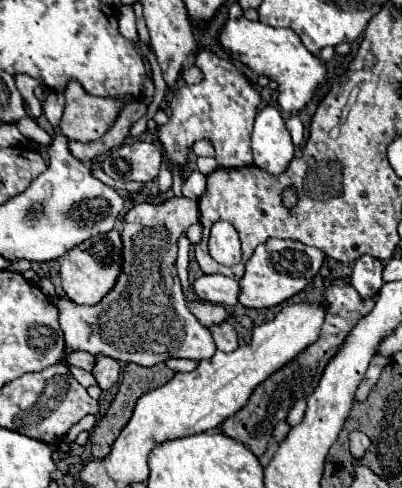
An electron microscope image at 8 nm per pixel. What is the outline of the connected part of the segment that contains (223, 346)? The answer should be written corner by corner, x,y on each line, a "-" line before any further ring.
224,321
224,323
220,323
220,325
212,325
210,331
212,331
214,343
216,343
216,347
218,347
220,351
230,353
230,351
234,351
234,349
238,347
238,333
236,333
236,329
232,327
232,323

